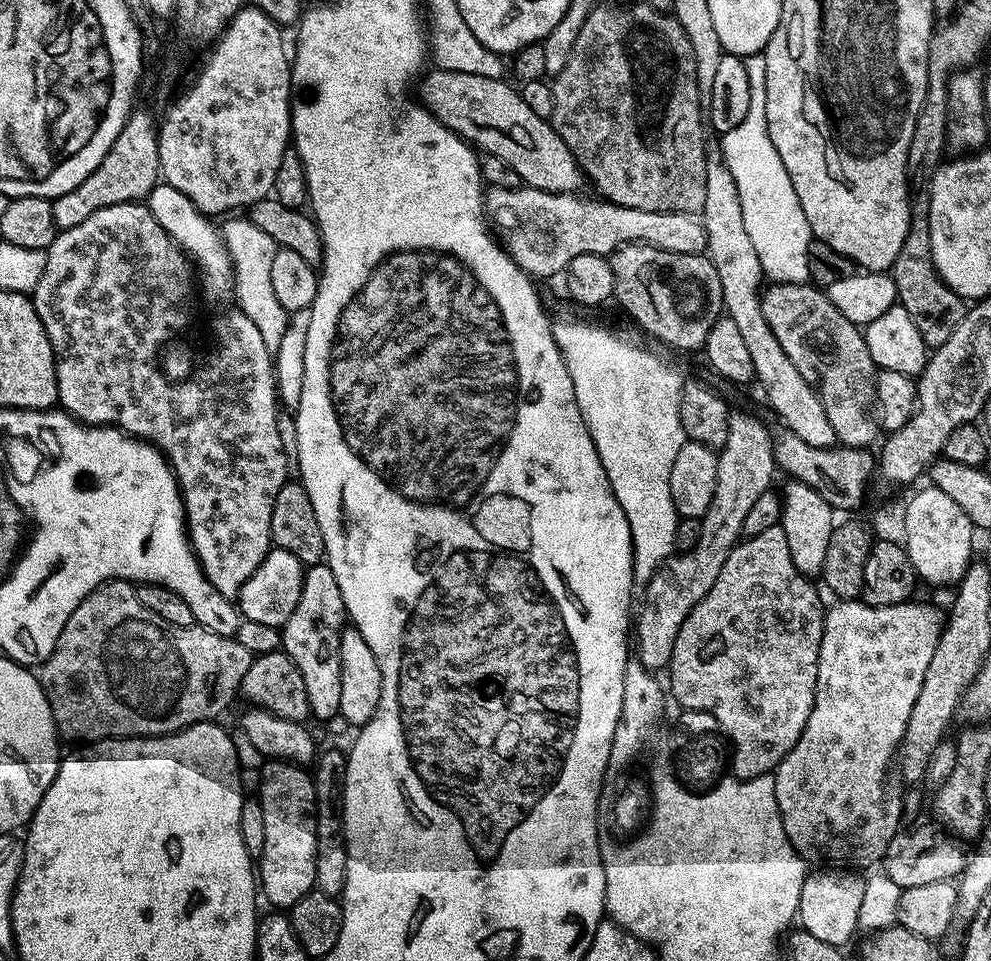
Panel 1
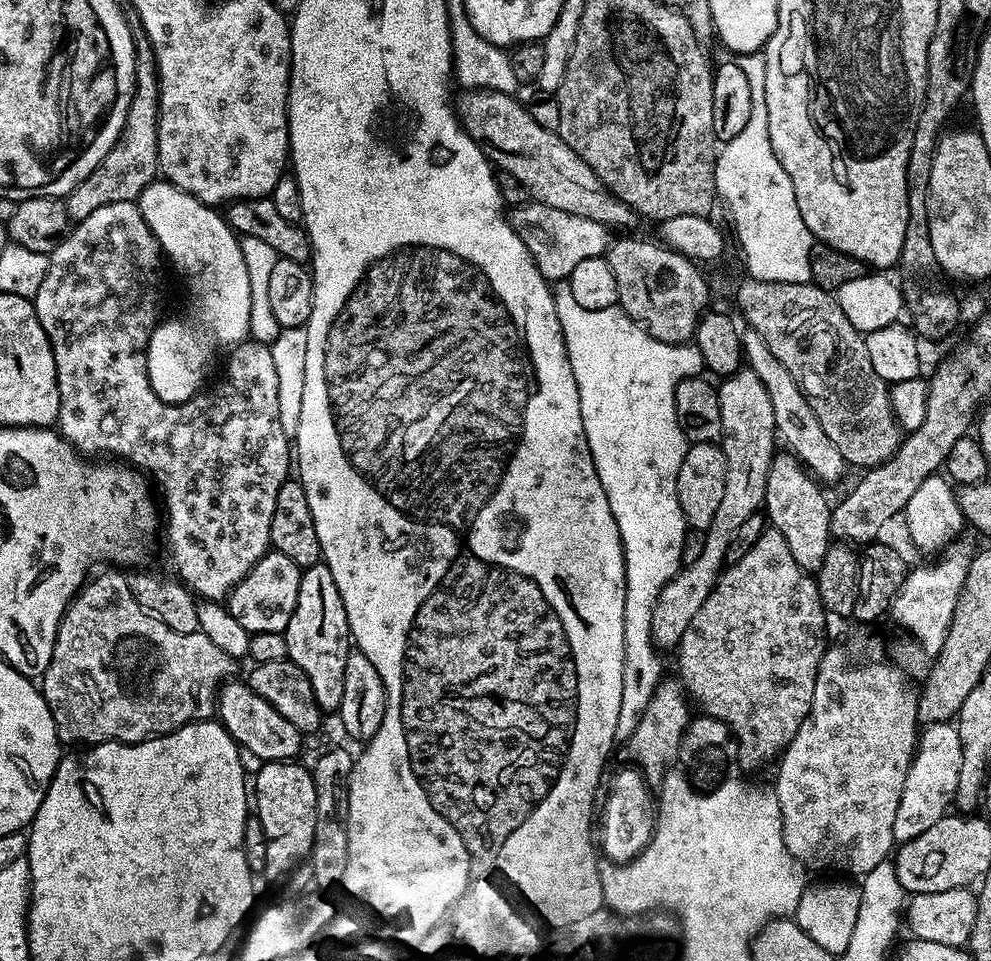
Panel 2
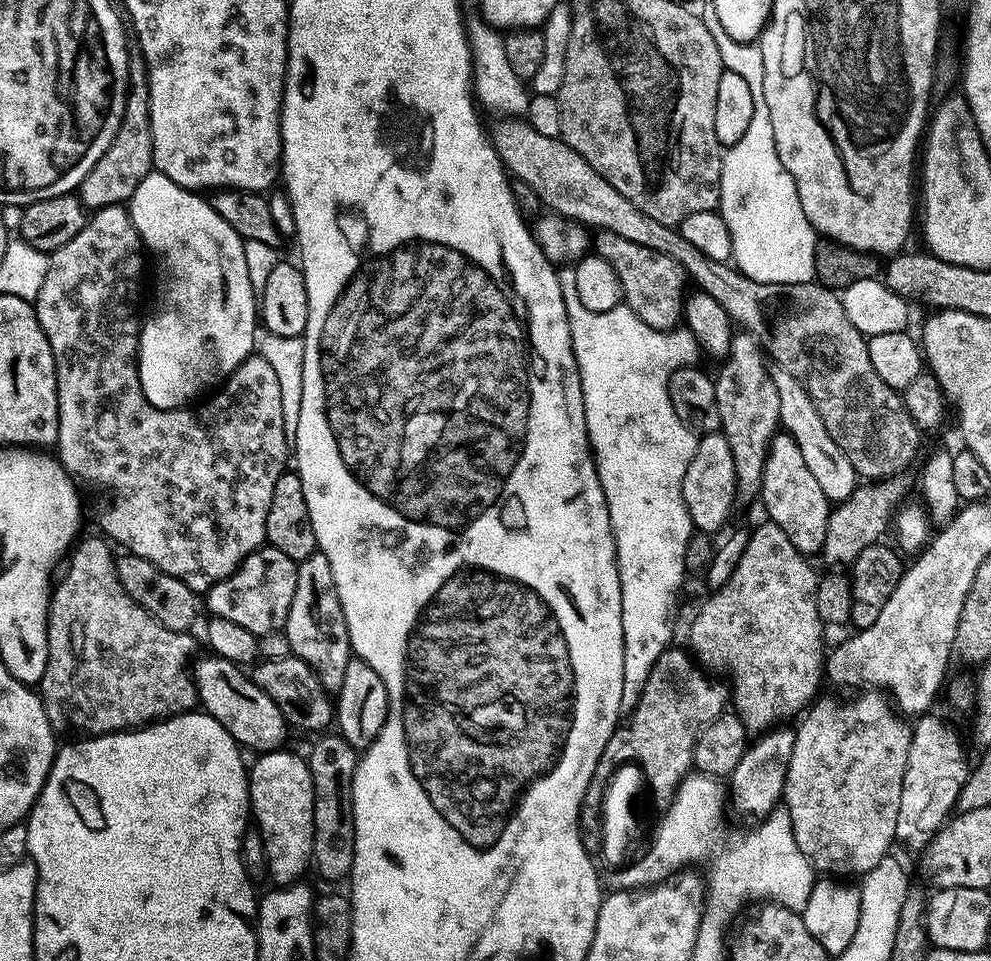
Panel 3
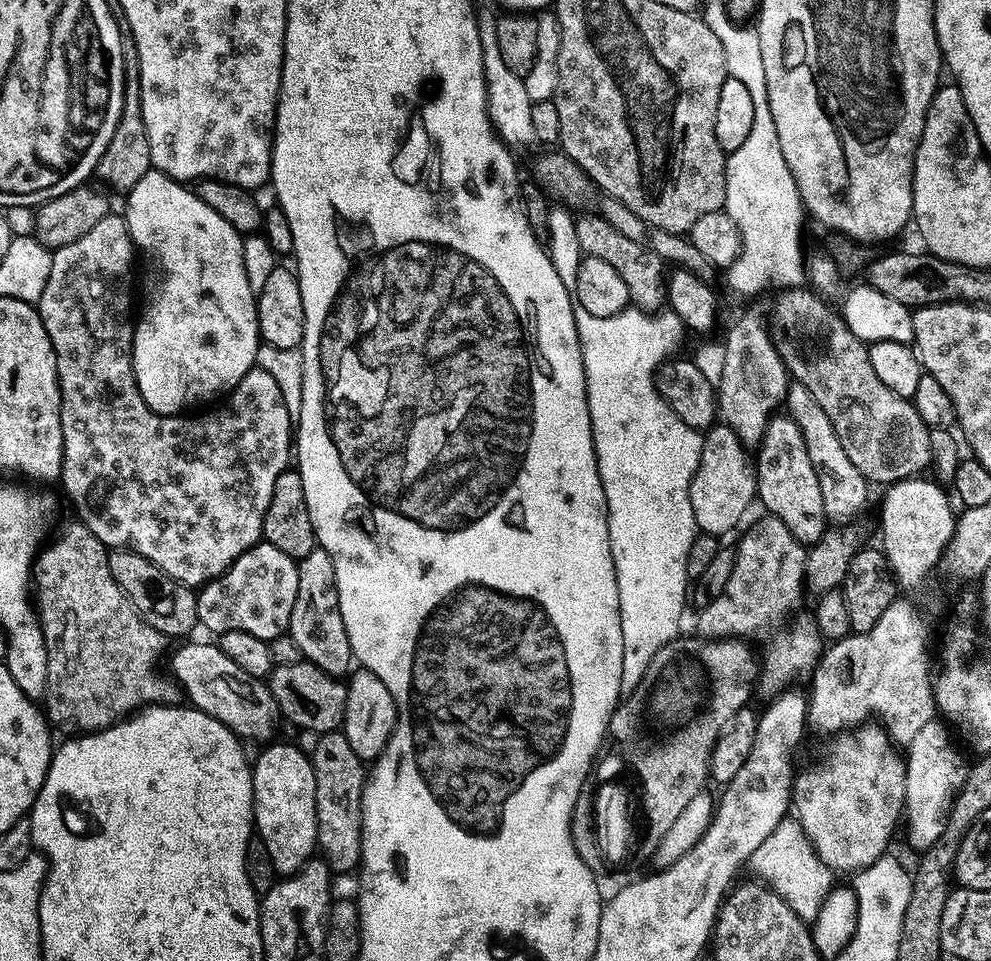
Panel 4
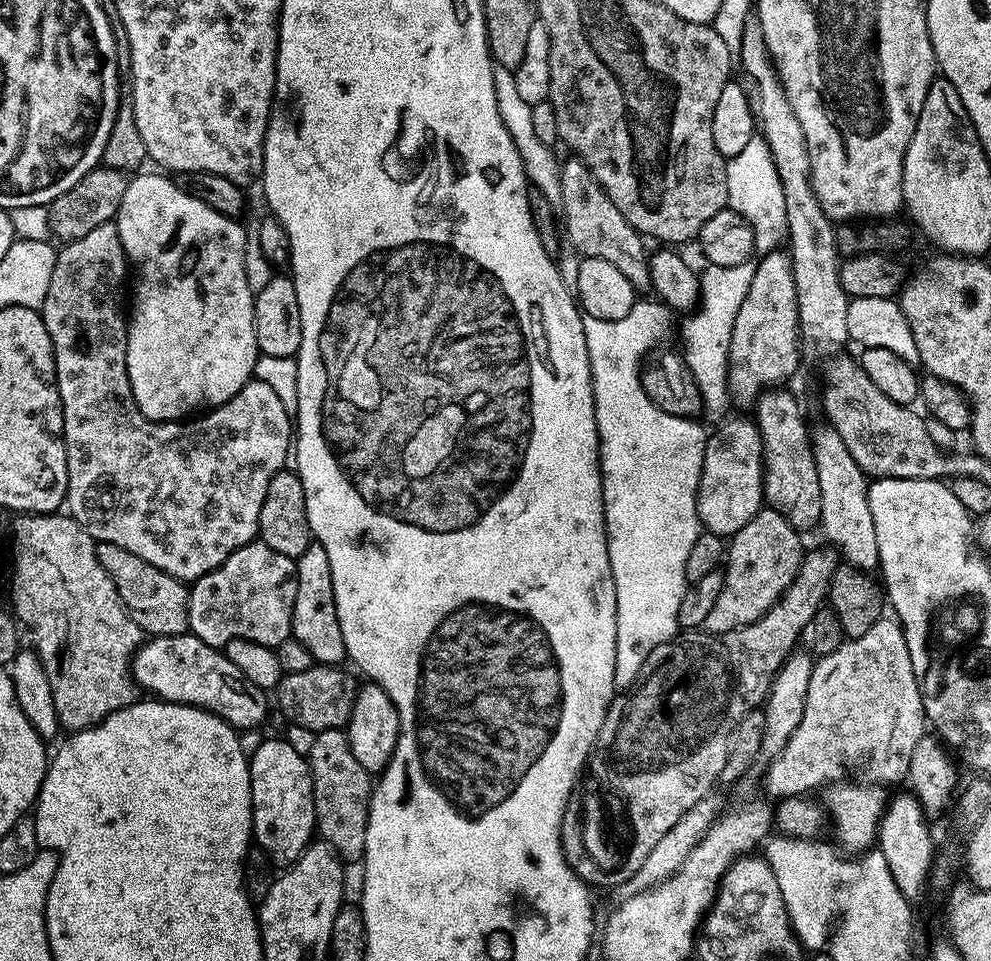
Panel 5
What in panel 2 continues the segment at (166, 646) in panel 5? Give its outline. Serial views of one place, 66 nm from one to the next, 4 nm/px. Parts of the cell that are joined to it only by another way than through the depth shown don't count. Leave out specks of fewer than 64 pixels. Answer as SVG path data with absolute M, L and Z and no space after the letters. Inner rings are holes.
M229 678L220 686L216 698L216 710L219 723L231 734L240 748L250 750L250 754L258 754L264 761L291 760L295 761L300 752L302 733L296 729L266 698L258 698L254 690L243 679Z

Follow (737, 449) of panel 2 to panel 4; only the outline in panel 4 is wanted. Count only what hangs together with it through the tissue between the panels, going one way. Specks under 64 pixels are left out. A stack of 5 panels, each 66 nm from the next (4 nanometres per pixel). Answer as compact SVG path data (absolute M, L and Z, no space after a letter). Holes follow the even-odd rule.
M744 312L722 337L724 359L722 378L715 385L718 416L734 429L745 446L759 445L768 420L788 398L788 368L772 341L769 321L760 312Z

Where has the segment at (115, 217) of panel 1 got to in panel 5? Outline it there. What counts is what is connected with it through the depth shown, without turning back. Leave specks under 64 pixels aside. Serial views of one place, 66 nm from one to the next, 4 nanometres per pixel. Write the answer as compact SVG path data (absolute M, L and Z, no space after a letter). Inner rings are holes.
M115 223L103 224L89 230L85 236L77 240L67 241L57 251L54 278L50 278L50 290L46 290L42 315L46 334L50 334L50 342L56 359L56 389L60 395L60 405L64 408L64 445L68 459L68 499L67 511L90 534L93 540L102 544L122 546L122 550L130 550L130 554L138 554L138 558L146 558L150 566L158 566L158 570L166 570L174 578L191 582L202 578L202 574L210 574L234 550L246 546L257 539L260 530L262 502L266 498L266 486L270 486L270 478L285 467L284 459L289 459L290 449L294 444L294 420L282 399L274 392L273 387L258 379L249 379L249 384L241 383L234 398L225 400L217 408L205 411L199 418L187 422L175 420L151 420L140 413L140 407L134 402L134 394L130 386L130 378L126 370L126 350L128 349L128 320L126 319L126 296L124 300L124 275L130 272L128 257L124 254L122 238L118 238Z

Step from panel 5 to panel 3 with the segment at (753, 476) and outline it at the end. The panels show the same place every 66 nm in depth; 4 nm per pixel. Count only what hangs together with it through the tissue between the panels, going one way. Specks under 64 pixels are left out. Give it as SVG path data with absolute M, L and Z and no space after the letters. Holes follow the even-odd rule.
M723 431L706 432L697 439L694 458L686 466L686 478L682 478L682 498L697 532L716 534L728 520L736 504L736 463L730 454L730 442L726 442Z

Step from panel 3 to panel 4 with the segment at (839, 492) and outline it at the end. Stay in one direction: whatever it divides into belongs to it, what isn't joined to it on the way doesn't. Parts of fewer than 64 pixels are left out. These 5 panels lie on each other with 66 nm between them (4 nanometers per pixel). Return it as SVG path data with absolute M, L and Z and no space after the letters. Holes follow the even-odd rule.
M789 383L786 412L794 422L798 422L798 430L802 430L802 438L806 438L806 450L810 453L810 462L814 462L814 474L818 474L822 506L829 521L836 526L851 525L851 520L863 510L864 503L868 500L869 481L865 480L858 466L850 462L846 450L842 450L838 434L834 434L834 426L830 426L830 418L826 418L826 410L814 402L814 394L810 394L806 386Z

